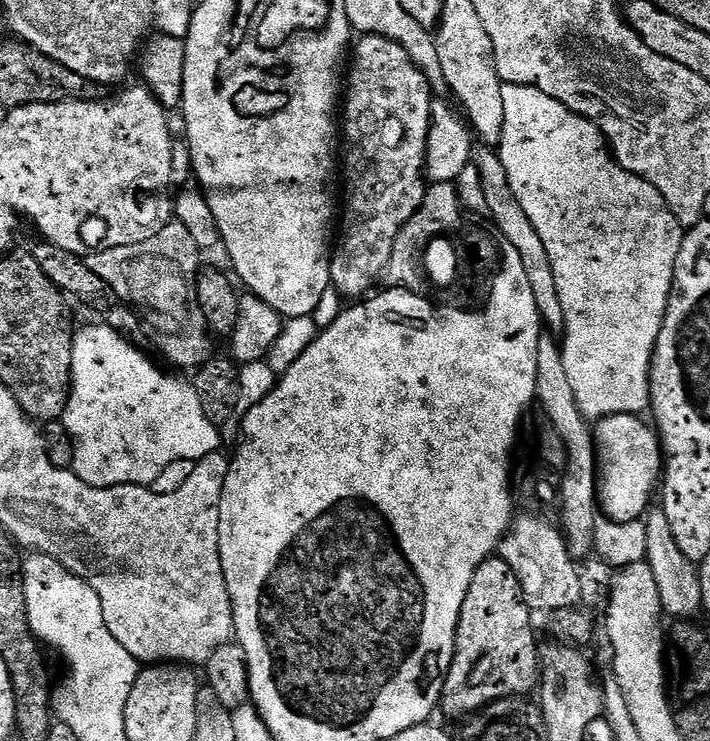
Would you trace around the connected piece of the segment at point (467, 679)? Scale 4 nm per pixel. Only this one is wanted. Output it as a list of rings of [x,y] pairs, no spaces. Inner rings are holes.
[[[499,558],[484,560],[474,570],[474,578],[470,582],[470,590],[466,590],[466,602],[462,602],[462,610],[456,627],[456,649],[452,655],[452,665],[444,678],[444,694],[442,712],[448,716],[471,717],[493,704],[495,700],[524,698],[528,691],[535,689],[540,675],[540,648],[536,644],[536,636],[532,633],[532,616],[523,596],[520,595],[520,583],[514,578],[514,570],[506,566]]]

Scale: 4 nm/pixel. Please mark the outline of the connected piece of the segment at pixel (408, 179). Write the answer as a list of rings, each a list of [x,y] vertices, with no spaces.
[[[361,35],[351,49],[350,60],[351,56],[352,69],[348,76],[346,72],[346,87],[342,92],[342,140],[348,143],[348,153],[342,156],[342,215],[338,220],[338,235],[330,252],[331,287],[335,291],[337,288],[344,296],[364,298],[383,277],[398,232],[422,206],[426,189],[424,159],[428,128],[432,124],[434,89],[425,78],[423,70],[393,40]]]

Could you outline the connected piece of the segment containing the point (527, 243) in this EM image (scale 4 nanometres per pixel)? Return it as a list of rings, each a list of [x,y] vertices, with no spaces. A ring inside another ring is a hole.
[[[480,146],[475,149],[474,163],[482,178],[482,190],[486,190],[486,206],[491,223],[506,237],[506,242],[518,250],[522,258],[522,266],[526,269],[526,278],[530,278],[530,290],[534,290],[534,302],[540,311],[541,321],[552,330],[564,327],[562,302],[558,302],[558,286],[554,286],[554,270],[550,266],[550,254],[546,254],[546,246],[542,246],[542,238],[538,238],[538,230],[526,218],[526,210],[518,206],[518,198],[514,198],[514,190],[510,188],[510,178],[506,178],[506,166],[502,166],[499,155],[491,147]]]

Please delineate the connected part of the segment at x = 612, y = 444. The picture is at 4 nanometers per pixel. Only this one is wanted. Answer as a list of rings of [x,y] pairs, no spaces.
[[[623,412],[613,416],[601,416],[595,421],[594,447],[598,453],[598,504],[603,515],[614,522],[630,522],[641,519],[649,511],[652,491],[657,491],[662,476],[662,445],[660,437],[651,427],[640,421],[639,415]]]

